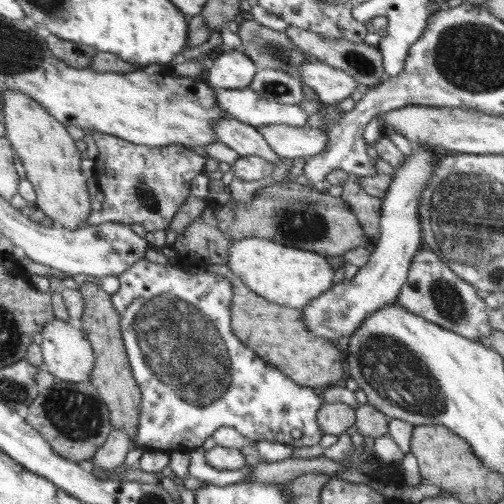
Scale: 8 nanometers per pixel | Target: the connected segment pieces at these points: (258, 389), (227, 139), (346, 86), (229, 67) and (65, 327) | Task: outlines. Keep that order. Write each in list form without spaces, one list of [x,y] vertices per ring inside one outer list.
[[[144,258],[117,277],[120,287],[113,294],[113,305],[121,315],[125,349],[142,394],[141,420],[136,436],[140,448],[190,453],[221,426],[235,428],[256,443],[268,440],[294,447],[318,444],[324,435],[316,422],[322,402],[320,391],[295,383],[234,336],[230,322],[232,281],[229,275],[207,269],[191,272],[179,265],[163,266]]]
[[[225,117],[213,125],[213,130],[219,138],[218,142],[234,149],[240,157],[258,156],[274,168],[282,165],[281,158],[266,143],[262,134],[257,132],[256,127]]]
[[[322,60],[304,62],[300,66],[300,77],[302,77],[303,84],[307,84],[318,94],[322,104],[342,102],[360,88],[359,82],[356,82],[350,74],[332,68],[330,64]]]
[[[233,50],[214,59],[207,70],[206,80],[213,88],[238,90],[250,86],[257,70],[251,58]]]
[[[54,318],[46,328],[42,329],[42,343],[40,348],[43,356],[42,367],[46,368],[56,379],[81,383],[89,381],[96,364],[96,355],[92,343],[84,338],[82,328],[74,328],[68,321]]]

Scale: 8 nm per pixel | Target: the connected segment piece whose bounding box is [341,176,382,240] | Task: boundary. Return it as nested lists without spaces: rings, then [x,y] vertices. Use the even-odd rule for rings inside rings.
[[[350,176],[342,188],[344,189],[342,201],[345,201],[349,209],[358,217],[364,234],[369,239],[377,239],[381,229],[382,200],[366,194],[360,187],[358,177]]]

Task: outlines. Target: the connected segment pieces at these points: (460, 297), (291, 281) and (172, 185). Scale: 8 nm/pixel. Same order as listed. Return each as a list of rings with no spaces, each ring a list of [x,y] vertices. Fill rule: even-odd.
[[[421,247],[412,258],[406,282],[398,293],[397,302],[404,309],[442,326],[446,330],[454,331],[464,338],[482,341],[484,337],[488,337],[490,333],[494,332],[489,320],[491,311],[483,300],[483,294],[456,276],[446,264],[438,259],[434,252],[425,247]]]
[[[248,237],[232,243],[225,264],[230,269],[229,274],[240,278],[252,292],[280,306],[302,309],[334,284],[335,272],[327,264],[326,256],[280,245],[266,238]]]
[[[93,130],[90,133],[98,148],[98,156],[93,159],[94,178],[99,192],[104,194],[104,202],[100,211],[89,214],[88,225],[122,222],[142,224],[147,232],[167,230],[173,216],[190,196],[192,179],[204,172],[208,158],[181,145],[145,146],[110,134]]]

